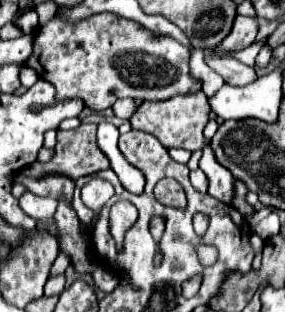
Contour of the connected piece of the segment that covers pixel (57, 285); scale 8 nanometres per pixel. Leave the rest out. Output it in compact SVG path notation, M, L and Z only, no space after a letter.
M56 275L46 281L44 295L60 295L64 291L64 275Z

